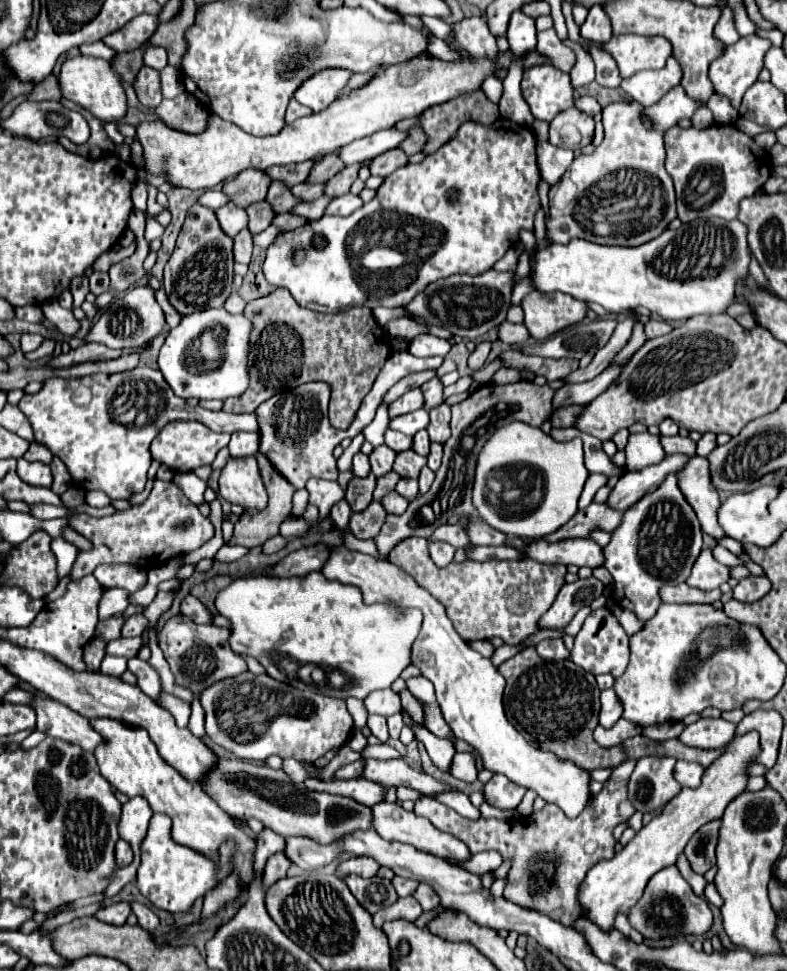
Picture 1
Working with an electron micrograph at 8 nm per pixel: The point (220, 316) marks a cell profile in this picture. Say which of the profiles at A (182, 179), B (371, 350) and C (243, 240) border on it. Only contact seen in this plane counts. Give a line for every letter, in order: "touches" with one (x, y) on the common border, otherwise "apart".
A: apart
B: touches (247, 358)
C: apart

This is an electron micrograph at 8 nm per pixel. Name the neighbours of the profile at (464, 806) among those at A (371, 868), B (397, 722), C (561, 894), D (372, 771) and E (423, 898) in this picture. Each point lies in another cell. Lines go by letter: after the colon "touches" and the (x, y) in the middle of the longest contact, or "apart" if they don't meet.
A: apart
B: apart
C: touches (455, 810)
D: touches (442, 792)
E: apart

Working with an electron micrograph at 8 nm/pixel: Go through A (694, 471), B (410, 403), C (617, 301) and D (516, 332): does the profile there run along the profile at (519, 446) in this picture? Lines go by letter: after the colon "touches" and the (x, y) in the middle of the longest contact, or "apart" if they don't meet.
A: apart
B: apart
C: apart
D: apart

